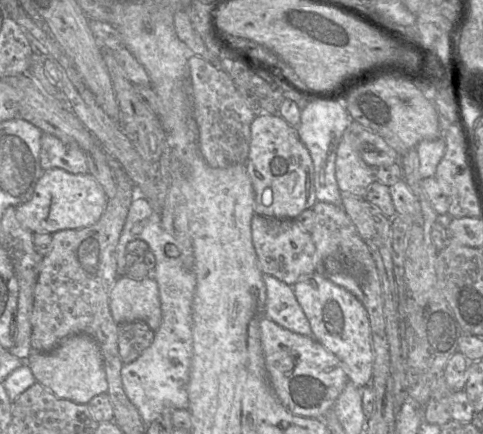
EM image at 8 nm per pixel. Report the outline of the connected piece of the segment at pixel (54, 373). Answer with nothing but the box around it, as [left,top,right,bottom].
[25,334,108,404]

